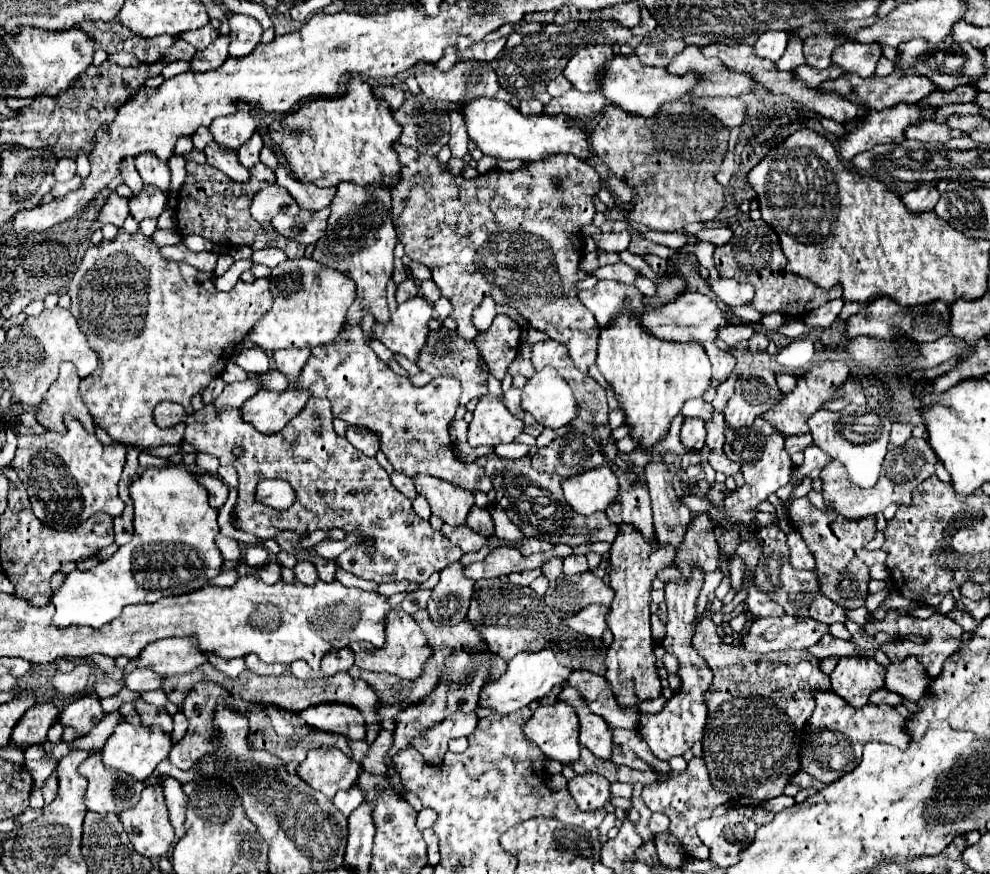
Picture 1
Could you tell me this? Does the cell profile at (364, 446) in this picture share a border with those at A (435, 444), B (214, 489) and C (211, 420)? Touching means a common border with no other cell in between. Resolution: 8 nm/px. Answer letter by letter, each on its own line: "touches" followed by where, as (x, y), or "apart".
A: touches (369, 431)
B: apart
C: touches (358, 449)

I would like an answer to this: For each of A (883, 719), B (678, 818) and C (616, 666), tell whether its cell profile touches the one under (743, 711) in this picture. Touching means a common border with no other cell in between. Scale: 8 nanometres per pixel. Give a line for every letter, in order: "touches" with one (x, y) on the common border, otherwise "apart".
A: touches (807, 724)
B: touches (711, 782)
C: apart

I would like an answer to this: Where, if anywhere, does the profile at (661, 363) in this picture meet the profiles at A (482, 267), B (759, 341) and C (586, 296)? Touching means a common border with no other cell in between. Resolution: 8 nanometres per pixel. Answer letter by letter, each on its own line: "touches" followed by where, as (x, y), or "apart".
A: touches (596, 345)
B: apart
C: touches (619, 314)

